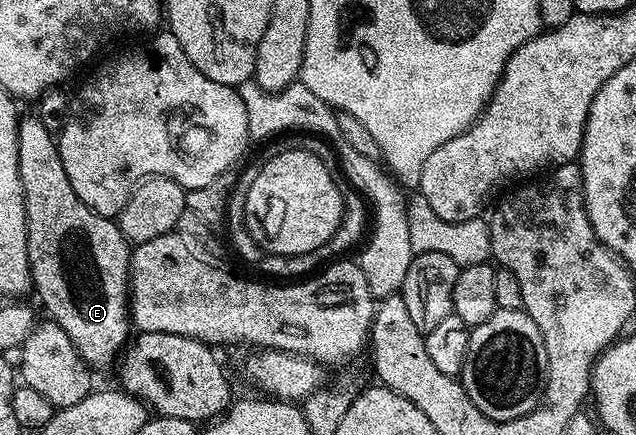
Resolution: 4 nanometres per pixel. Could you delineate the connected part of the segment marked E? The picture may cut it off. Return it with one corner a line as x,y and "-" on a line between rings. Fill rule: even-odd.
36,116
22,117
17,124
19,148
19,176
25,197
25,227
29,253
29,277
37,298
45,305
52,321
67,332
71,344
90,367
109,366
124,351
130,341
129,321
129,259
131,243
112,217
96,214
83,200
79,200
77,187
67,180
61,154
57,151
54,131
48,130

